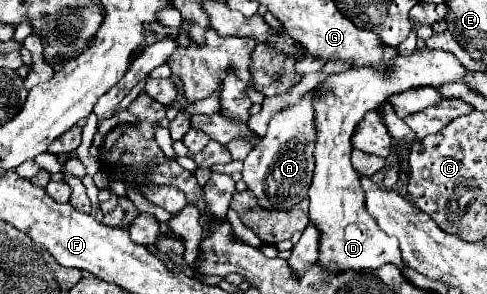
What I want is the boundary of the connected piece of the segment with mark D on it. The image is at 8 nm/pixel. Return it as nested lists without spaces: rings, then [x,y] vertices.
[[[417,49],[413,55],[405,57],[405,55],[395,55],[387,67],[377,67],[377,65],[365,65],[359,67],[355,71],[347,71],[341,75],[331,75],[327,77],[325,83],[319,85],[319,95],[313,101],[315,107],[315,125],[317,125],[317,145],[315,145],[315,173],[313,173],[313,181],[309,187],[309,221],[311,225],[315,225],[319,229],[319,259],[317,265],[321,267],[323,275],[333,275],[333,273],[341,273],[341,271],[375,271],[377,267],[385,265],[385,263],[393,263],[395,267],[399,267],[401,271],[405,269],[405,263],[401,259],[401,251],[397,247],[397,239],[385,235],[377,223],[373,223],[373,219],[369,219],[369,213],[365,211],[365,193],[361,189],[359,183],[359,173],[351,167],[351,137],[357,129],[357,125],[361,123],[363,115],[371,109],[379,109],[379,105],[383,101],[387,101],[387,97],[397,95],[401,91],[413,89],[413,87],[425,87],[425,85],[441,85],[447,81],[461,81],[465,75],[465,67],[447,51],[439,51],[439,49]]]

